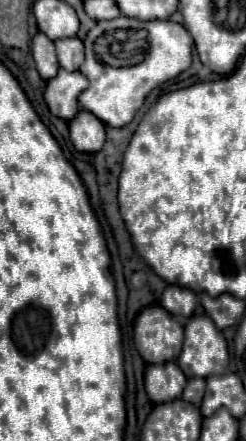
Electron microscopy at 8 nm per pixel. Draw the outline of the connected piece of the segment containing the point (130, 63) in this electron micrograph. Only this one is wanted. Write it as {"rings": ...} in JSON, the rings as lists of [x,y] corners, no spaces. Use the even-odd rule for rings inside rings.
{"rings":[[[119,16],[115,20],[97,22],[97,26],[87,32],[85,62],[79,68],[89,80],[89,90],[79,94],[81,108],[97,114],[107,126],[121,128],[129,124],[153,88],[191,66],[191,48],[191,34],[181,24],[169,20],[141,22]]]}

